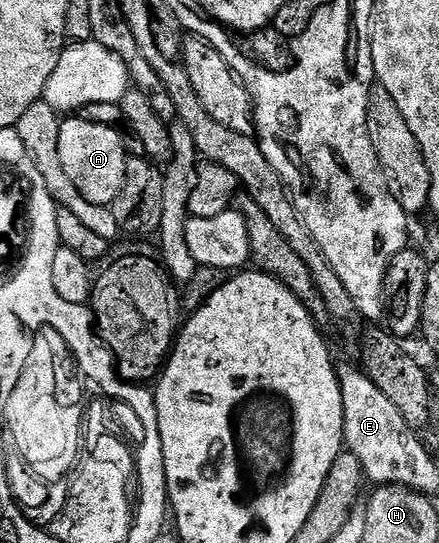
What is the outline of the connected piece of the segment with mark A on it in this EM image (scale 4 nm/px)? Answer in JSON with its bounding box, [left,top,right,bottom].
[59,117,127,207]

